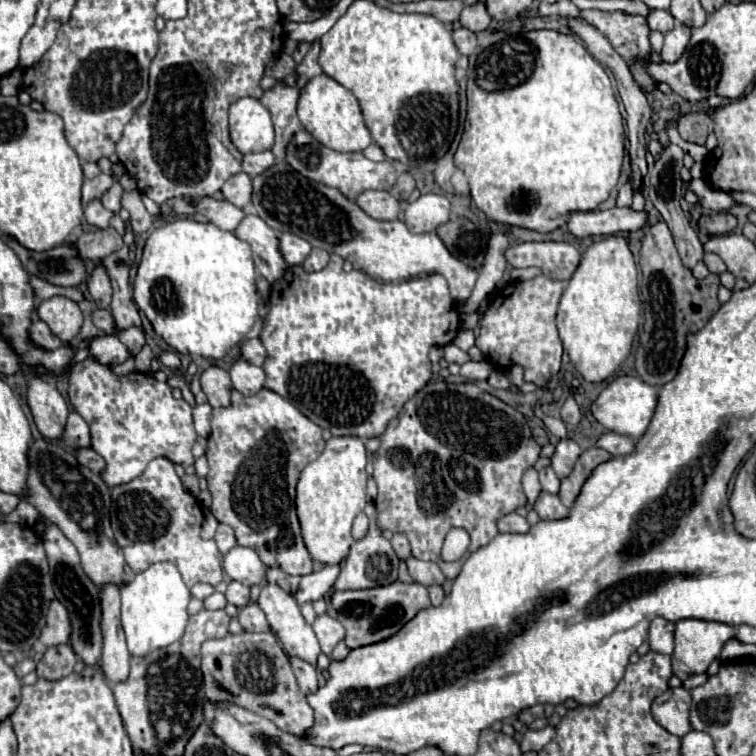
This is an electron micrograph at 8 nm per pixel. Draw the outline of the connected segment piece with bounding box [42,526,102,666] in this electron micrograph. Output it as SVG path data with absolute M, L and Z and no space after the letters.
M46 528L42 534L44 540L44 548L46 548L46 556L52 568L52 578L54 578L54 592L56 598L68 608L70 612L70 620L72 620L72 636L70 636L70 644L76 652L76 656L92 666L98 662L100 658L100 650L102 650L102 636L100 636L100 592L98 586L84 574L82 566L80 566L80 556L74 548L74 544L60 532L60 528Z

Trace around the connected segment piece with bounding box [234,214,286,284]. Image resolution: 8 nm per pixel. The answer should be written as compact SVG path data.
M246 214L234 234L248 242L252 248L254 266L270 284L280 278L280 272L284 272L286 262L278 250L278 232L272 230L260 216Z

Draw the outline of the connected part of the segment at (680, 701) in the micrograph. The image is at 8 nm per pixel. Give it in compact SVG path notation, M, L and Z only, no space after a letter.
M668 688L652 702L652 718L674 736L684 736L692 730L688 722L690 714L690 692L686 688Z

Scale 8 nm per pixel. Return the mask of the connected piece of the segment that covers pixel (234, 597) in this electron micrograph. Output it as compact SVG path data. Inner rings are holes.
M230 582L226 590L226 600L238 608L246 606L250 602L250 588L240 582Z

